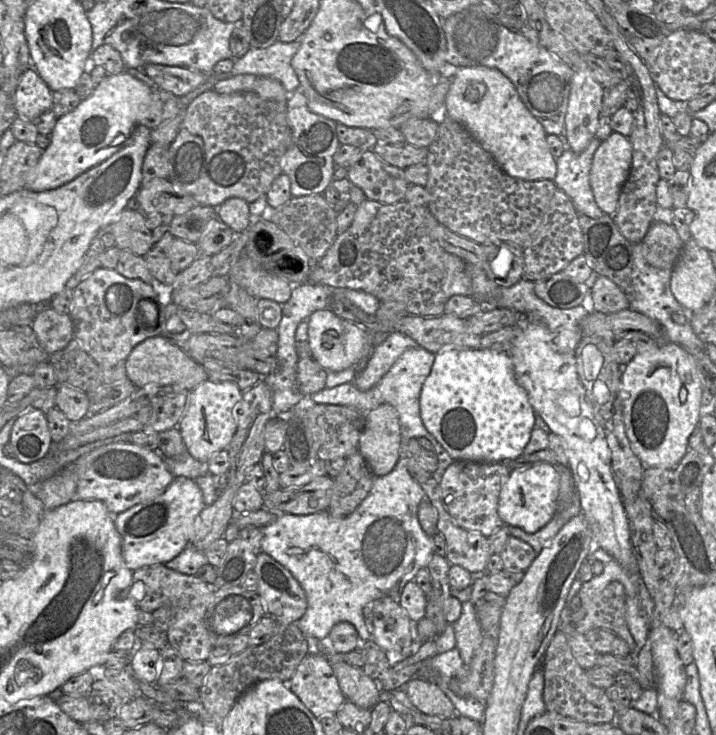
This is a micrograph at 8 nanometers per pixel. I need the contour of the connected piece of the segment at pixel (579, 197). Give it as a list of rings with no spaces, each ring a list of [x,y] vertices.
[[[593,138],[581,153],[573,152],[565,144],[564,152],[556,159],[557,172],[554,178],[556,187],[570,198],[578,214],[592,219],[598,219],[604,215],[595,202],[590,185],[592,159],[600,144],[600,140]]]

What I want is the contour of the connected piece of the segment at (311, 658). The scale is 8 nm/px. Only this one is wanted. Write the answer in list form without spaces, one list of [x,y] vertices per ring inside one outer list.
[[[309,652],[288,687],[317,719],[337,713],[346,701],[331,663],[321,654]]]

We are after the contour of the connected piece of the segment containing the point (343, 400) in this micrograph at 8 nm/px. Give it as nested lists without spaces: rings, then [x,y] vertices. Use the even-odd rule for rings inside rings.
[[[416,345],[405,350],[381,380],[369,390],[362,391],[353,382],[350,382],[332,388],[324,387],[310,397],[315,403],[351,406],[364,413],[375,409],[381,404],[392,405],[399,415],[402,444],[407,444],[410,439],[418,439],[419,437],[425,437],[431,442],[438,458],[438,468],[431,473],[431,476],[439,483],[454,459],[444,450],[436,438],[427,431],[420,415],[420,392],[425,379],[431,371],[434,358],[434,353]]]

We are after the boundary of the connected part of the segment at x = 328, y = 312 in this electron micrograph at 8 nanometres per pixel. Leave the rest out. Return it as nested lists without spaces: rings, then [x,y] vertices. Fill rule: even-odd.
[[[330,308],[313,312],[308,322],[308,348],[312,358],[326,371],[342,371],[367,360],[374,348],[373,334],[350,321],[344,320]]]

